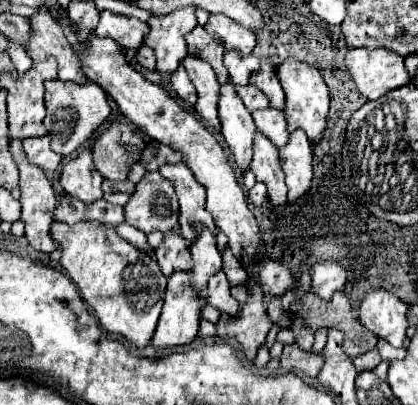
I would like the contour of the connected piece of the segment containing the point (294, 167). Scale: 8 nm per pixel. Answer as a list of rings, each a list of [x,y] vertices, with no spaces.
[[[300,129],[290,135],[290,141],[280,149],[280,163],[286,173],[288,203],[304,197],[312,185],[312,145]]]

